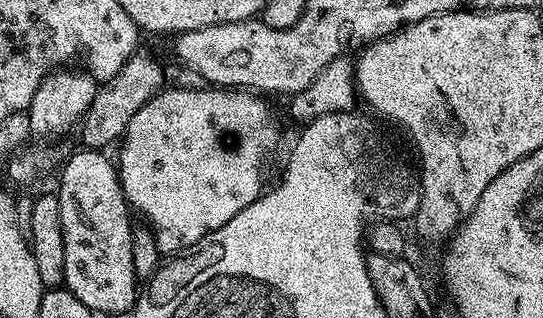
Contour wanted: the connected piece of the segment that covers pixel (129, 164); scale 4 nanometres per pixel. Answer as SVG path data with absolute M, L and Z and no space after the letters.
M174 87L163 89L158 94L146 102L144 106L136 113L136 117L132 117L132 121L128 121L126 133L120 140L120 148L122 152L116 158L116 166L122 181L122 192L126 195L127 204L135 212L138 211L142 215L146 215L149 230L153 232L155 243L158 250L162 253L178 253L183 248L189 249L194 244L201 241L208 233L212 233L216 229L220 229L220 225L224 225L228 221L232 221L232 217L236 217L236 213L240 213L240 209L244 209L248 205L252 205L258 200L259 195L263 194L264 186L262 182L266 179L266 166L270 163L270 158L278 151L278 142L282 139L282 123L278 120L278 115L265 103L261 94L255 93L249 89L206 89L208 91L197 91L194 87Z

